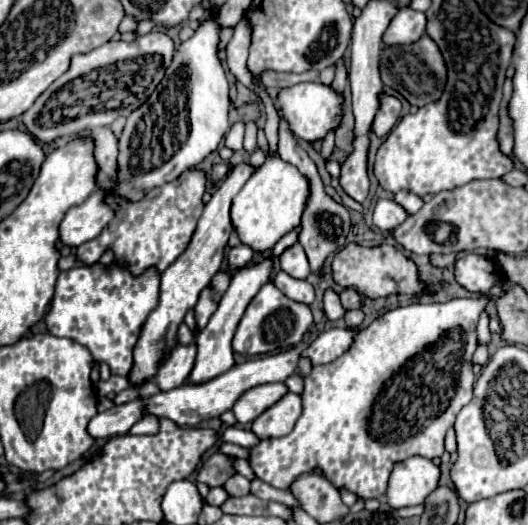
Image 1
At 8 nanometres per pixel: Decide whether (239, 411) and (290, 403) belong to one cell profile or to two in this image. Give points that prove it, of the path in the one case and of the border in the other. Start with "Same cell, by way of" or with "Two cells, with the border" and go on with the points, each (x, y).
Two cells, with the border (249, 426), (256, 417), (259, 417), (268, 407), (279, 401), (289, 390)

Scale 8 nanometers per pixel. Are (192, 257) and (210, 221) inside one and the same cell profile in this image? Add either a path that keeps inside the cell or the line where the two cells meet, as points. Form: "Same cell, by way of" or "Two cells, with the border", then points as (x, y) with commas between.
Same cell, by way of (195, 241)

